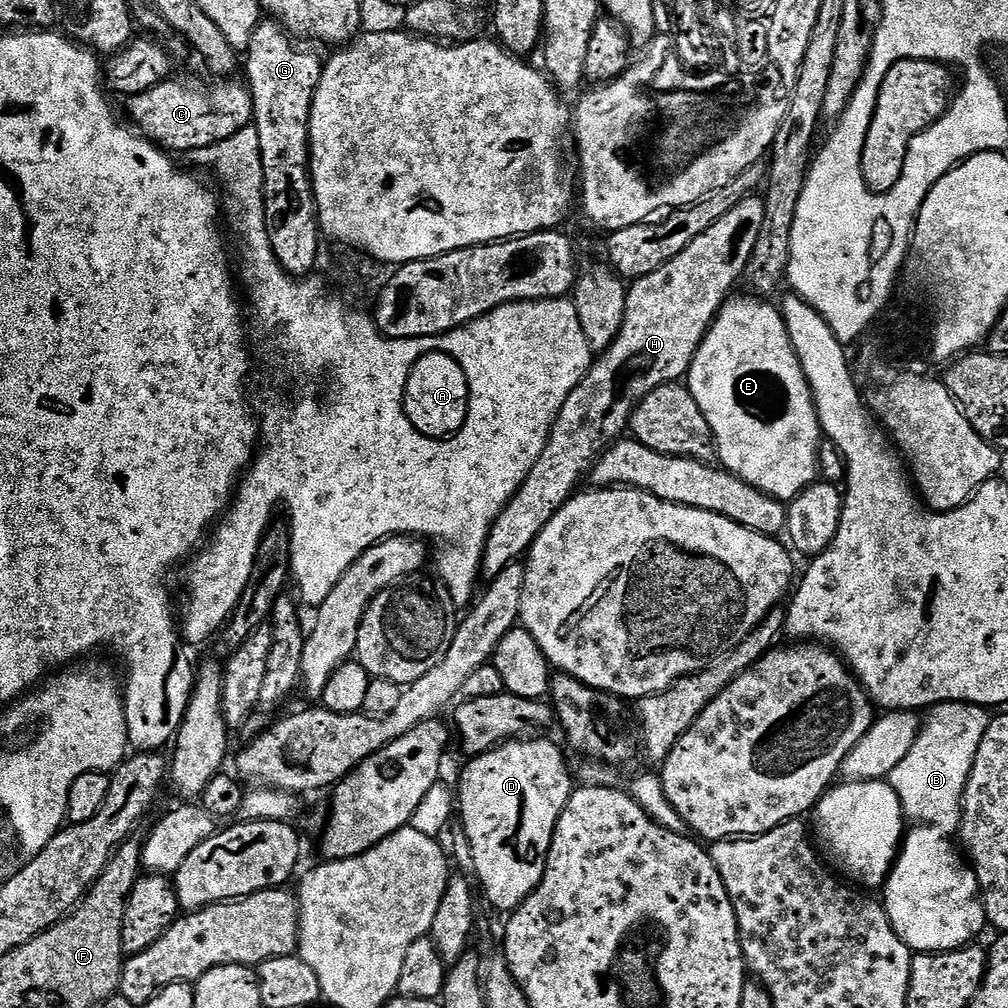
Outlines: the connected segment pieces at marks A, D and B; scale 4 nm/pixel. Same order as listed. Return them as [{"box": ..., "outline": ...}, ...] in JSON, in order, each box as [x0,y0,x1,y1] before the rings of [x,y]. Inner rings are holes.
[{"box":[402,353,469,439],"outline":[[[428,353],[414,364],[402,401],[404,413],[419,433],[432,439],[445,439],[456,434],[468,416],[469,383],[465,371],[446,353]]]},{"box":[454,738,574,914],"outline":[[[517,738],[515,740],[506,740],[504,743],[499,744],[497,748],[492,748],[489,752],[483,752],[480,756],[473,756],[471,759],[467,761],[468,765],[465,766],[464,769],[460,772],[460,789],[457,787],[454,792],[455,799],[458,801],[458,819],[461,824],[464,825],[464,829],[466,830],[466,838],[470,838],[470,850],[474,850],[474,870],[476,871],[475,879],[478,881],[479,891],[482,893],[484,891],[484,896],[489,900],[490,903],[493,904],[494,907],[497,908],[498,911],[504,912],[503,914],[511,914],[516,911],[518,906],[522,906],[522,902],[526,902],[526,898],[531,894],[537,886],[542,882],[542,874],[546,870],[546,866],[548,865],[548,855],[550,854],[550,846],[552,845],[552,839],[554,838],[554,830],[556,829],[556,823],[558,822],[558,818],[562,814],[562,810],[566,806],[566,802],[572,796],[574,791],[574,776],[568,773],[568,764],[564,761],[564,752],[565,749],[555,744],[552,740],[536,740],[540,738]]]},{"box":[887,704,990,834],"outline":[[[938,704],[927,713],[914,746],[910,746],[910,754],[894,766],[887,776],[894,794],[898,794],[905,817],[920,826],[937,828],[945,834],[952,834],[959,829],[960,815],[964,813],[964,791],[974,766],[974,758],[978,754],[978,746],[982,746],[982,738],[988,729],[990,712],[979,704]]]}]

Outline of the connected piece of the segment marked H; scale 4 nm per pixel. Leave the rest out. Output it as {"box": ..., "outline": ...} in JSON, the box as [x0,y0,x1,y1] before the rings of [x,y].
{"box":[482,194,763,577],"outline":[[[756,194],[747,196],[742,202],[738,202],[738,206],[734,206],[734,210],[730,210],[730,214],[723,216],[719,222],[714,222],[714,226],[710,226],[706,234],[698,234],[698,238],[694,238],[694,242],[690,242],[690,246],[686,246],[682,254],[670,258],[670,262],[666,262],[658,270],[631,281],[627,289],[626,314],[618,338],[614,338],[611,346],[593,359],[592,368],[584,375],[582,382],[574,386],[570,398],[566,398],[550,430],[550,438],[542,454],[538,454],[538,462],[534,462],[534,470],[526,474],[526,482],[522,482],[502,514],[498,514],[498,518],[492,523],[484,547],[482,572],[485,577],[502,574],[508,564],[517,563],[527,553],[550,518],[554,518],[560,507],[571,500],[581,487],[580,479],[583,476],[585,479],[591,473],[597,456],[625,435],[634,405],[641,396],[650,394],[658,386],[680,382],[687,377],[688,367],[692,364],[702,338],[708,333],[708,327],[720,313],[724,301],[729,299],[736,279],[739,281],[748,268],[750,254],[754,254],[754,242],[758,242],[758,230],[762,230],[763,217],[763,199]]]}

